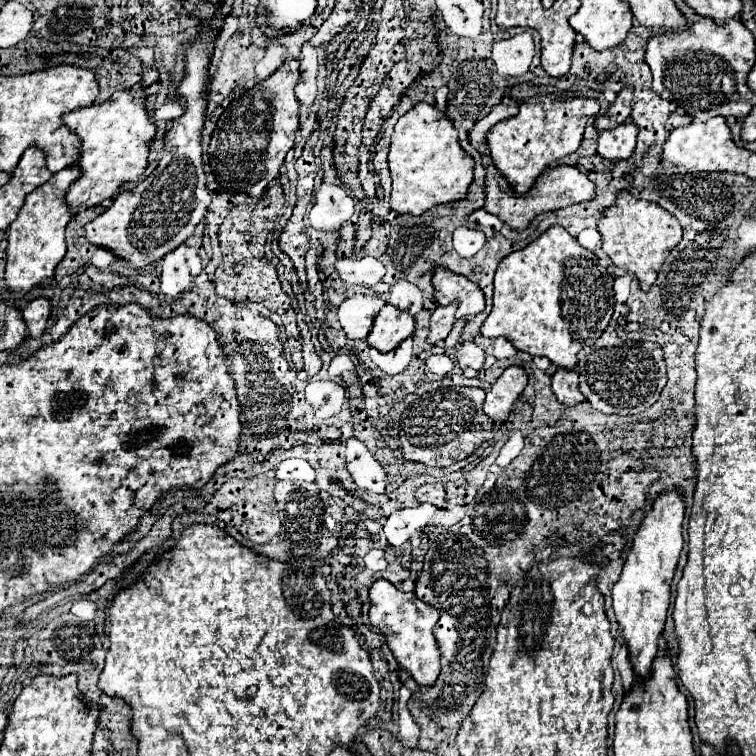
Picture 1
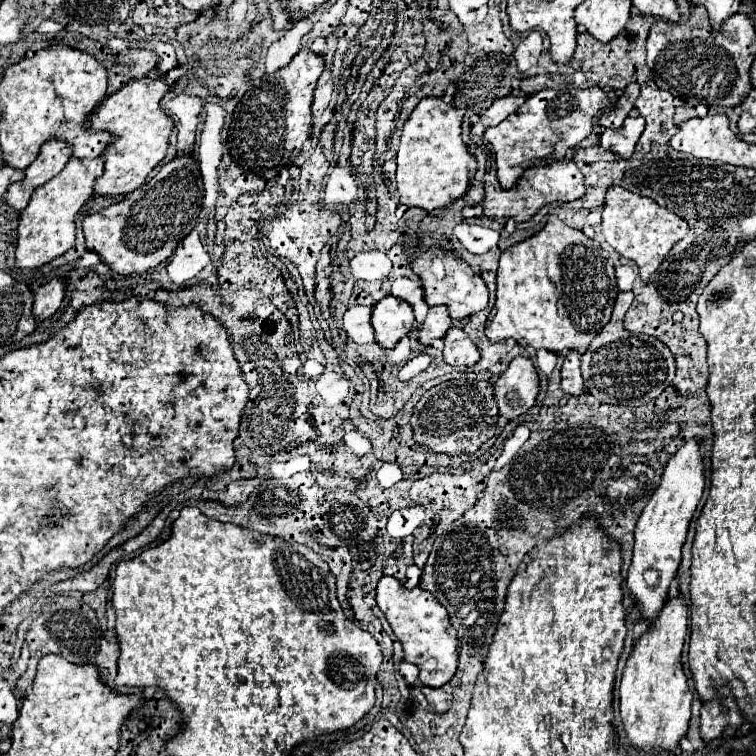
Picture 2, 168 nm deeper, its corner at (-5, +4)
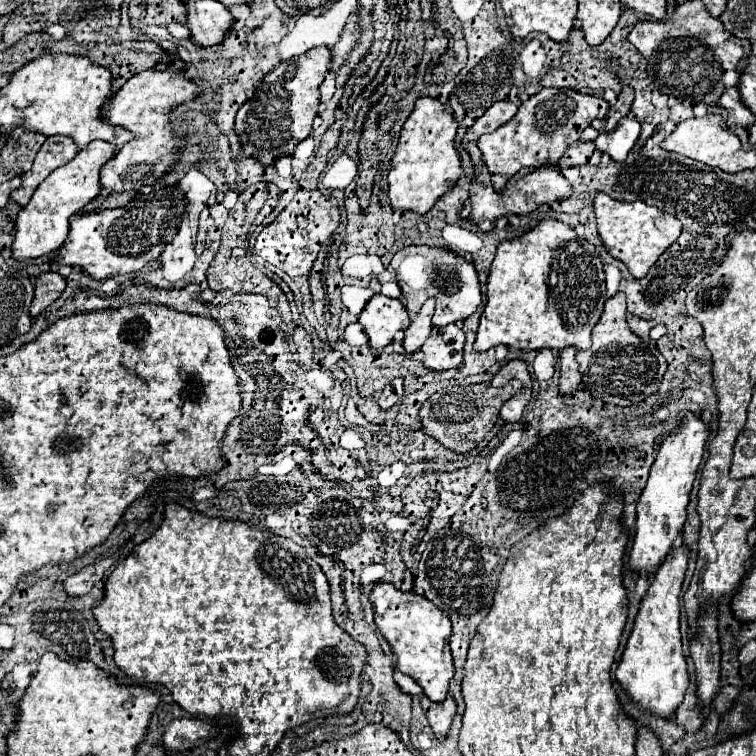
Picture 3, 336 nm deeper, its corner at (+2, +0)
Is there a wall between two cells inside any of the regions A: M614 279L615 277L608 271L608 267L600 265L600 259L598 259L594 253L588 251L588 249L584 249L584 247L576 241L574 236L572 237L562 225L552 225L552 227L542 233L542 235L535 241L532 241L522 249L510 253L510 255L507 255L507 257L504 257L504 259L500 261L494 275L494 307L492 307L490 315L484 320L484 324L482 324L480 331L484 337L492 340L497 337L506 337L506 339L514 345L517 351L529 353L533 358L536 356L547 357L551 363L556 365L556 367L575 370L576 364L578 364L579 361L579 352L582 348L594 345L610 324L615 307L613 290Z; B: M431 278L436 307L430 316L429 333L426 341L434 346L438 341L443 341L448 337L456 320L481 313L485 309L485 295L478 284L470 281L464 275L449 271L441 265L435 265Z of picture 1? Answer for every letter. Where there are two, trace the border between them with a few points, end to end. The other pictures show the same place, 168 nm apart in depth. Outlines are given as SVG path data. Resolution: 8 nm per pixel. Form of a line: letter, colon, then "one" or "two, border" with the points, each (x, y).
A: one
B: two, border (436, 306), (453, 303), (456, 307), (454, 314), (456, 319)

